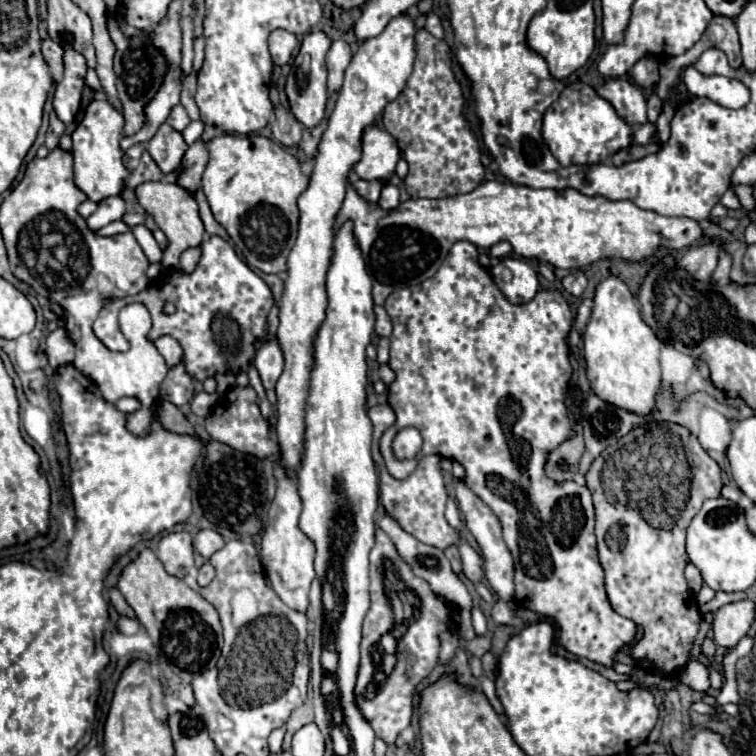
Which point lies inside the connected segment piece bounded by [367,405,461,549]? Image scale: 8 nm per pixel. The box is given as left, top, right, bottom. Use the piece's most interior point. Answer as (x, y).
(417, 503)

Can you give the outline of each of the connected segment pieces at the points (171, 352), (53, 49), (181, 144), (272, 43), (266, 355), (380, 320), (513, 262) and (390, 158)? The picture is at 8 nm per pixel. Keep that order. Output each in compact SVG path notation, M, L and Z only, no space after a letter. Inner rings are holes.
M163 335L163 337L155 339L153 343L155 343L157 351L163 355L165 363L167 363L169 367L173 367L173 365L177 365L177 363L181 361L181 357L183 357L183 349L181 349L181 345L179 345L179 341L177 341L175 337L171 337L171 335Z
M45 39L41 43L41 53L51 69L53 81L59 83L63 79L63 47L59 43L55 43L53 39Z
M163 123L159 127L159 131L155 133L155 137L149 141L147 151L151 153L151 157L155 159L155 163L159 165L159 169L163 173L171 173L171 169L175 169L175 165L179 165L183 153L187 151L187 145L179 131L175 131L171 125Z
M275 29L269 35L269 53L275 65L285 65L291 59L295 47L297 47L297 37L285 29Z
M269 341L263 345L255 355L255 367L261 375L261 383L265 389L273 389L281 371L283 371L283 353L277 345L277 341Z
M375 307L375 315L377 315L377 323L375 323L375 333L379 337L389 337L391 335L391 319L387 315L387 311L383 307Z
M503 257L501 263L497 267L491 269L491 275L495 279L495 283L499 285L501 293L511 301L511 303L527 303L531 301L531 297L535 297L537 289L539 289L539 279L537 273L531 269L531 265L527 265L523 259L511 259L511 257ZM503 267L507 267L513 277L509 283L503 283L501 279L501 271Z
M371 125L363 133L361 159L353 165L353 171L361 179L389 181L399 161L397 141L383 129Z

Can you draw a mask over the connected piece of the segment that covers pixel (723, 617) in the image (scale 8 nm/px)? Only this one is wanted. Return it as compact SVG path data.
M745 599L737 603L727 603L715 611L713 621L713 641L721 647L735 647L741 637L745 637L755 621L755 603Z

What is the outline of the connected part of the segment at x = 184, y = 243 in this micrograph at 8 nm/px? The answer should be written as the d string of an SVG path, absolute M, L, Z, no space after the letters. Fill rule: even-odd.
M149 181L149 183L141 183L135 189L135 197L139 201L139 205L143 207L145 213L149 213L157 227L167 235L169 239L169 247L163 253L161 265L165 269L179 269L179 255L189 249L195 247L203 241L205 229L203 229L203 221L199 217L199 205L197 201L191 197L191 193L187 189L183 189L177 183L167 183L167 181Z

